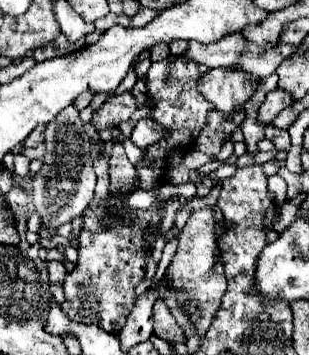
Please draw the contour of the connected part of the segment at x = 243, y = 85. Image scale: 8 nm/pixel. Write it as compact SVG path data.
M210 69L202 75L202 79L198 79L198 89L214 107L230 115L234 107L250 99L256 83L258 79L252 79L248 73Z

